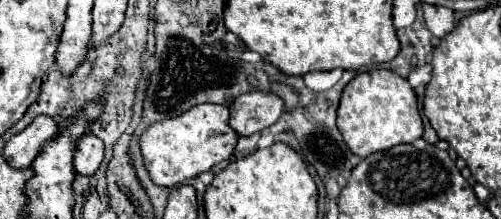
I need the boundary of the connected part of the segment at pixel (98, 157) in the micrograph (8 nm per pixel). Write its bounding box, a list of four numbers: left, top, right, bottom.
[73,133,105,177]

